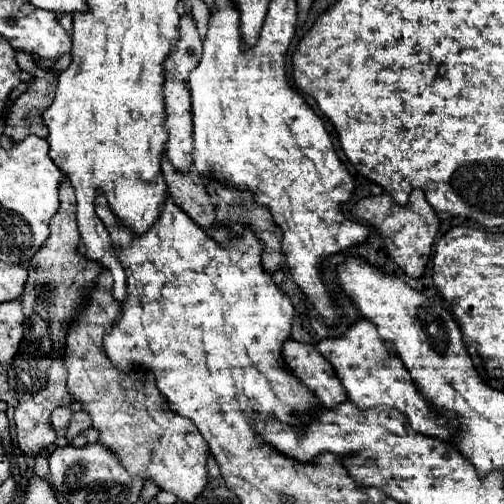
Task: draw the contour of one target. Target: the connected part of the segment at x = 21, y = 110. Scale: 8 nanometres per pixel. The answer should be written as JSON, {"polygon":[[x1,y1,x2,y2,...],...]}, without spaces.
{"polygon":[[48,71,46,79,36,79,26,93,22,93,8,115,8,123,4,127,4,135,12,141,22,141,28,135,38,135,42,139,48,137,46,125,42,123,42,113,54,101,56,91,56,75]]}

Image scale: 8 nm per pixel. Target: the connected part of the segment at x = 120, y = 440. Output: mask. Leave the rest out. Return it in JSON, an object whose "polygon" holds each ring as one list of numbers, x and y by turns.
{"polygon":[[102,269,98,281,94,283,94,289,90,289,90,301,86,301,86,309,82,309,78,317,74,317,74,329,70,329,70,333,66,335,66,353,62,361,68,369,66,377,68,393,74,397,74,401,80,403,82,411,90,415,92,427,100,433,100,443,110,447,110,451,114,451,118,461,132,477,142,477,142,481,156,483,158,489,174,493,180,503,194,503,196,497,200,497,200,493,208,485,208,467,206,467,206,461,210,457,208,443,204,441,204,437,190,419,168,409,168,403,158,393,150,369,138,367,122,371,110,363,110,359,102,349,102,337,110,329,114,319,116,319,116,301,112,297,112,275,108,269]]}

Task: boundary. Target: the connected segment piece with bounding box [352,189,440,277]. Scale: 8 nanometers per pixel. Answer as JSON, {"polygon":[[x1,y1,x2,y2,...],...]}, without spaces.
{"polygon":[[414,189,410,193,406,207,396,205,388,193,364,197,354,205,352,215,358,217,360,221,366,221,370,227,374,227,380,233,382,243,386,247,386,253,396,261,396,265,406,275,420,277,424,273,426,263,430,261,430,255,432,255,434,239,436,239,438,229,440,229,440,219,436,217,436,211,426,203,422,189]]}

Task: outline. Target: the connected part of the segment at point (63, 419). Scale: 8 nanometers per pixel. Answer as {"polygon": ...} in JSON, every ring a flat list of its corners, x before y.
{"polygon":[[58,407,58,409,54,409,54,413,50,415,52,419,52,425,54,425,54,431,56,431,56,435,58,437,64,437,64,433,66,433,66,427,68,427,68,423,70,423,70,407]]}

